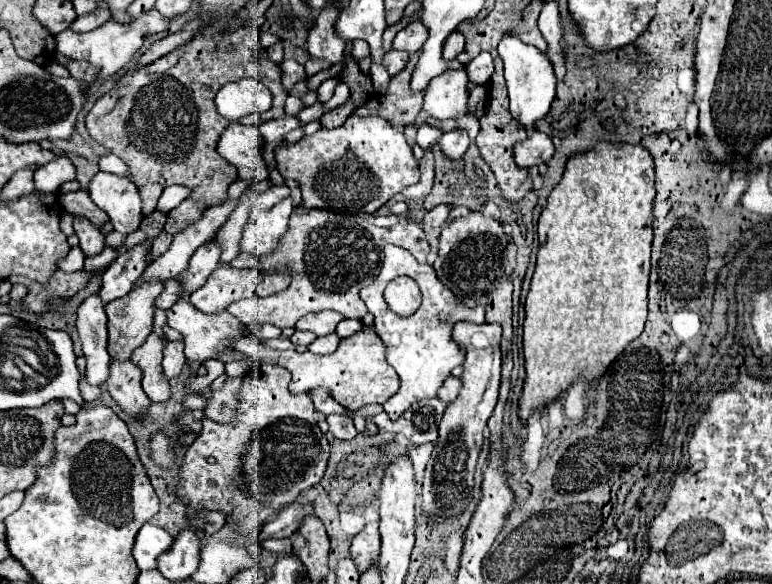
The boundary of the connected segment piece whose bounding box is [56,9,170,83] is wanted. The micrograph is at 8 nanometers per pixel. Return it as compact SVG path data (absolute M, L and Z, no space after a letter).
M150 9L146 13L142 13L138 19L134 19L132 23L116 23L116 21L106 21L102 27L94 29L94 31L88 31L88 33L74 33L74 31L64 31L60 33L56 39L58 39L58 53L64 53L66 57L70 59L76 59L76 61L88 61L98 73L96 73L96 81L98 83L104 83L104 81L110 81L110 77L124 69L132 57L140 51L142 43L144 43L144 33L156 33L156 31L164 31L168 29L168 23L170 19L164 17L162 13Z

